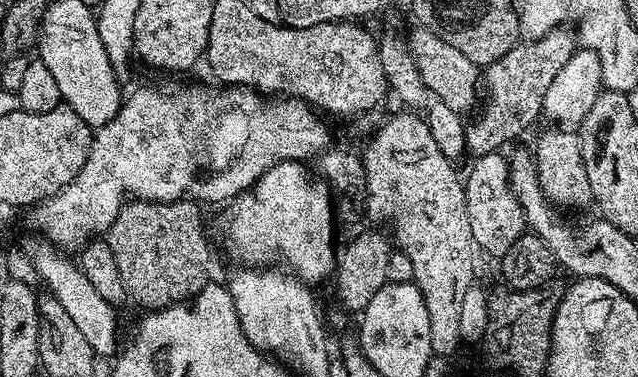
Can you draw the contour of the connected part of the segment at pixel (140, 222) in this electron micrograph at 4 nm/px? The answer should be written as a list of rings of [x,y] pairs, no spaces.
[[[191,200],[176,202],[139,202],[127,201],[120,208],[116,220],[106,231],[104,241],[112,248],[112,257],[116,260],[116,268],[120,268],[120,276],[124,280],[124,288],[132,303],[139,302],[147,311],[163,310],[166,306],[185,304],[195,298],[208,284],[206,269],[209,268],[210,246],[206,243],[206,234],[202,231],[202,214],[199,203]]]

